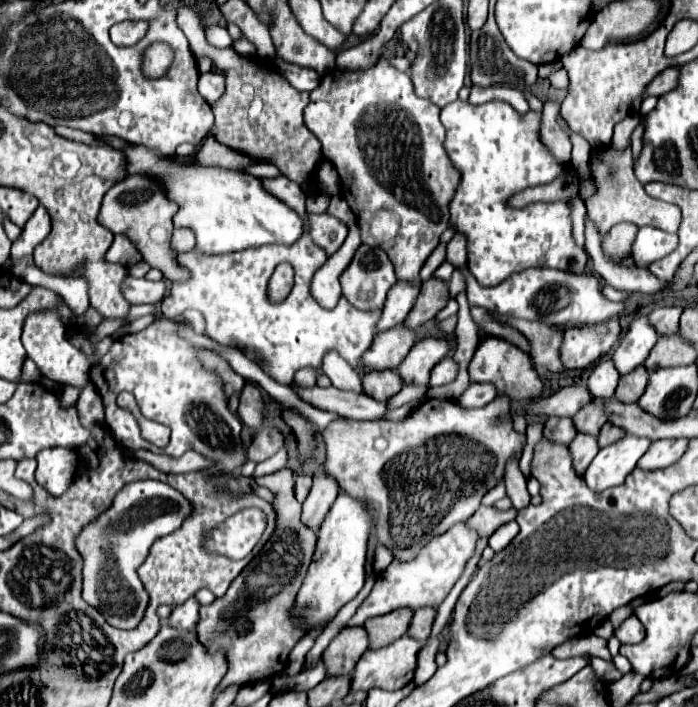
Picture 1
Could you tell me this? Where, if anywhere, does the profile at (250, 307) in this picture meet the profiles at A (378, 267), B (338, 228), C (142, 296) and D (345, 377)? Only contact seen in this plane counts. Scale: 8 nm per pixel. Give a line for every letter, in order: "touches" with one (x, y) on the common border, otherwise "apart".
A: touches (358, 308)
B: touches (317, 244)
C: touches (166, 294)
D: touches (342, 359)

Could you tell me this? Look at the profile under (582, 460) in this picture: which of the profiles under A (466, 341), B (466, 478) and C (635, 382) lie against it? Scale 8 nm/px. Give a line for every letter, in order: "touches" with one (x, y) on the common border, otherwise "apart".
A: apart
B: apart
C: apart

